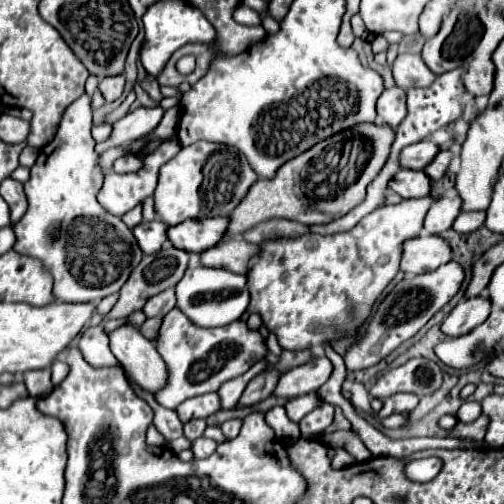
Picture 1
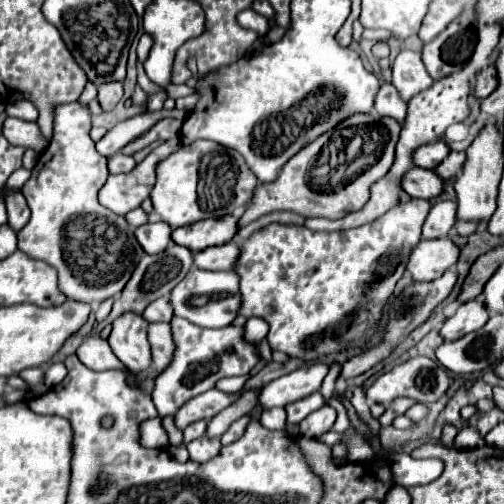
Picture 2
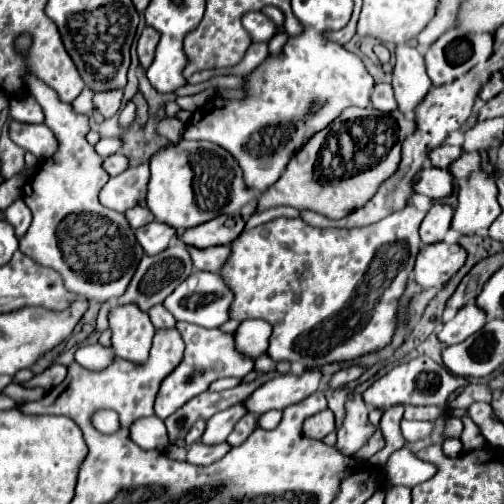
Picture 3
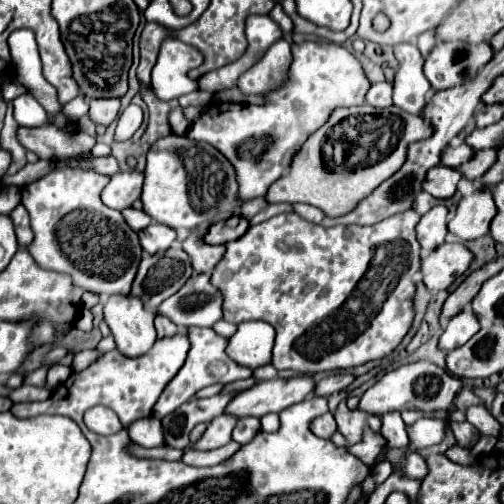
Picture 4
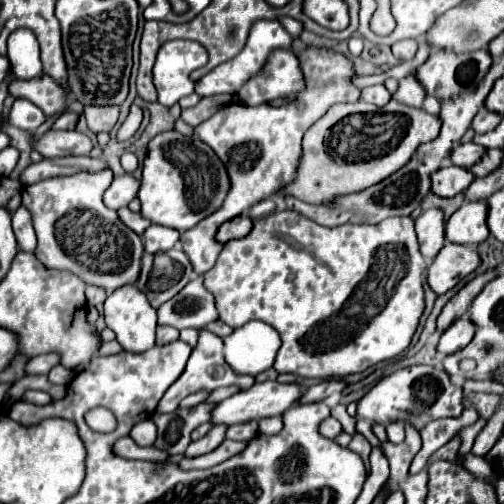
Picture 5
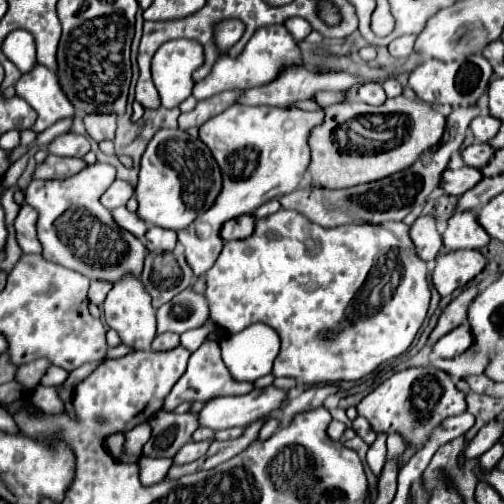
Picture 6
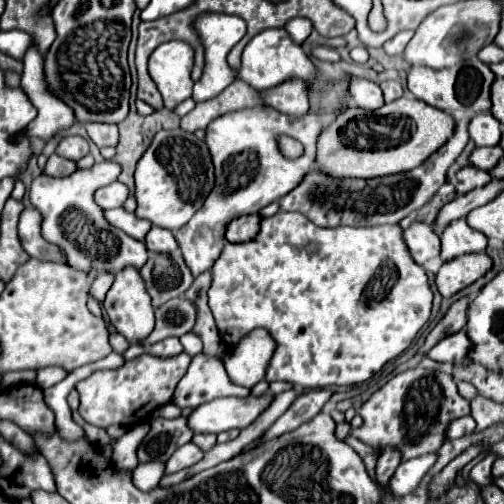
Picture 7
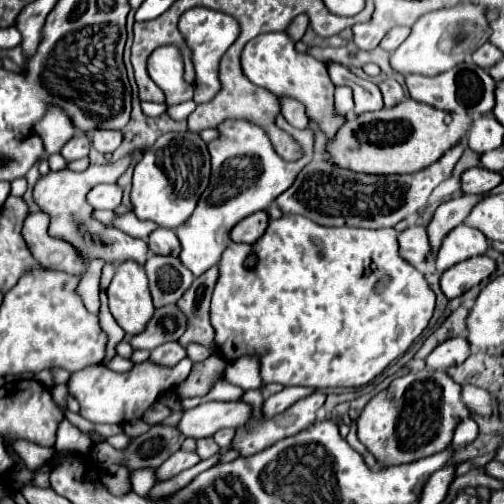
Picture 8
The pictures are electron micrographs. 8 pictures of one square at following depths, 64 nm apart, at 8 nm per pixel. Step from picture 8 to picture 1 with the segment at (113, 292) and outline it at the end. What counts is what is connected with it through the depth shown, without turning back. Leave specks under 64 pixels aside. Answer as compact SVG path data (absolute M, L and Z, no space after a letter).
M122 324L110 332L110 350L130 378L150 394L166 384L166 364L154 344L142 336L138 326Z

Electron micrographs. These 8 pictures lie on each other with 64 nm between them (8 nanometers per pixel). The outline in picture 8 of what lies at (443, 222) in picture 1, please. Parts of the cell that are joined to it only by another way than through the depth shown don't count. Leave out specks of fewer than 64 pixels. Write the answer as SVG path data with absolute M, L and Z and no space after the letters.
M414 226L414 228L406 228L404 232L400 232L398 244L400 244L400 256L412 266L420 266L426 254L430 252L430 244L428 244L424 226Z

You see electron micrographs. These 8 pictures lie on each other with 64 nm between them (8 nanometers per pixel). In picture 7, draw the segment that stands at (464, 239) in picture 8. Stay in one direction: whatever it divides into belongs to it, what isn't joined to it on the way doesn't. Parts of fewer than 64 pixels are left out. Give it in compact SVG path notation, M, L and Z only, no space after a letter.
M456 220L440 234L440 260L448 262L456 256L472 254L472 252L484 252L486 250L486 236L482 232L472 230L466 220Z

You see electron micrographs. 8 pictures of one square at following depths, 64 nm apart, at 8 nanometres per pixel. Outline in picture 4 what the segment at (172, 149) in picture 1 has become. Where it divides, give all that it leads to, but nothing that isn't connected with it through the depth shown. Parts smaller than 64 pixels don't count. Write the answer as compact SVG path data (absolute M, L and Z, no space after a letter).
M136 170L114 174L108 186L102 190L102 202L114 210L124 210L132 206L132 202L140 198L142 180L144 176Z

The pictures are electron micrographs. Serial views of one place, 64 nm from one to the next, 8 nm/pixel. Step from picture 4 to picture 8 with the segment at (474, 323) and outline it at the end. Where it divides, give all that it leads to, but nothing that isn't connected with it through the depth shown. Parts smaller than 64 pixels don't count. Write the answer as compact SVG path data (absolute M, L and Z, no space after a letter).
M464 336L460 338L450 338L446 342L442 342L440 346L436 346L430 356L426 358L426 366L432 370L438 368L450 368L456 364L462 364L470 354L470 346L466 342Z

